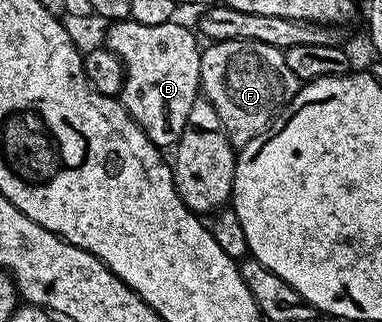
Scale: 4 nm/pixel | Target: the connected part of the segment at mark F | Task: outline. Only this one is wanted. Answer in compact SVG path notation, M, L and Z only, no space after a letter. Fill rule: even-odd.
M257 40L211 42L202 47L199 59L202 97L208 98L213 108L217 108L227 138L236 148L249 144L253 136L263 133L276 121L277 115L293 100L301 85L289 64L285 64L283 51Z

